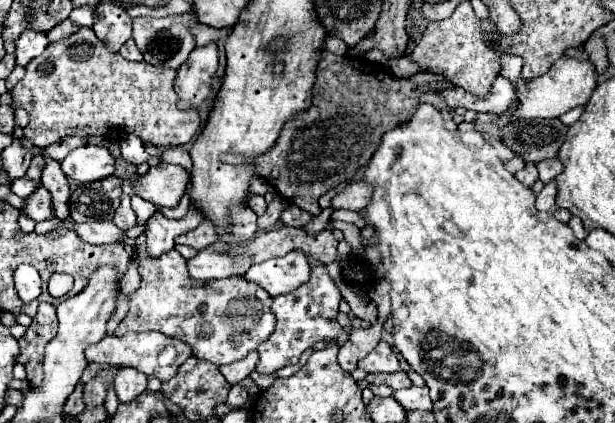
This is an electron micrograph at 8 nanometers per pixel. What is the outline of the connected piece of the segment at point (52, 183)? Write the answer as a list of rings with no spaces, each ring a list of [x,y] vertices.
[[[46,158],[46,166],[42,170],[42,186],[52,194],[52,206],[54,214],[64,220],[68,218],[68,198],[70,198],[70,186],[60,170],[60,164],[52,158]]]

